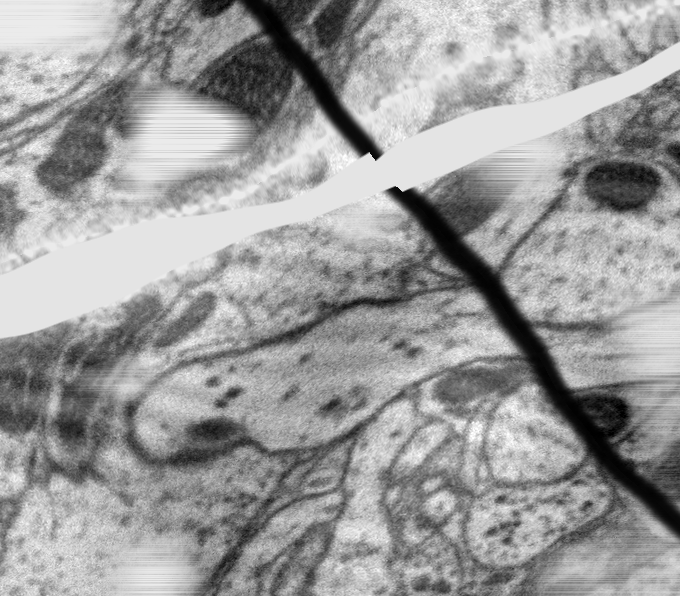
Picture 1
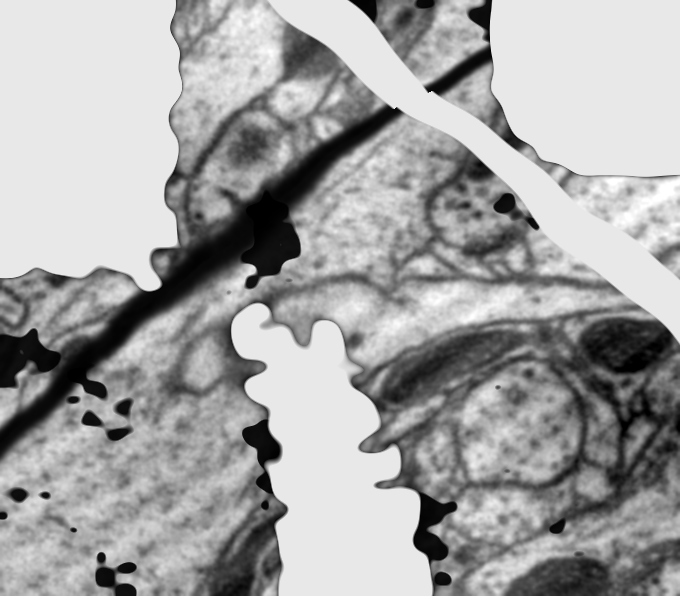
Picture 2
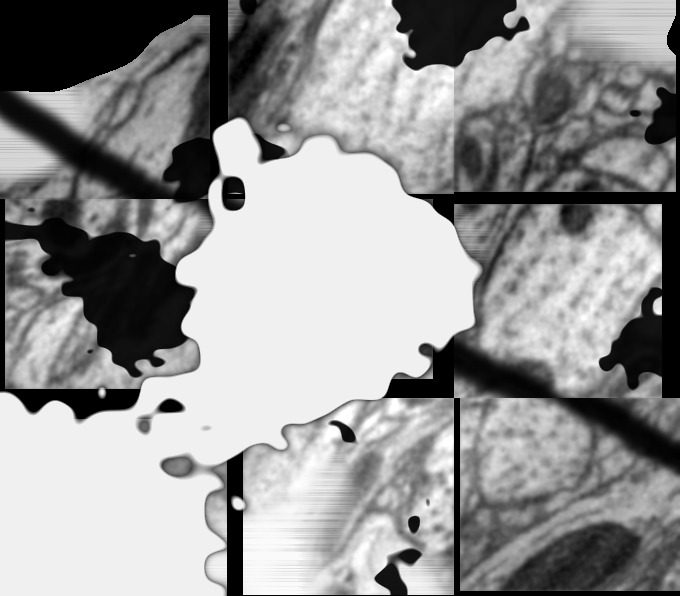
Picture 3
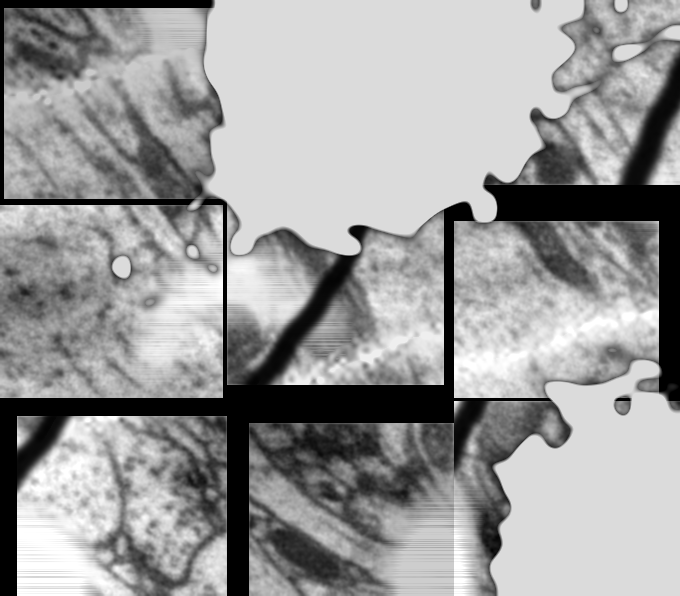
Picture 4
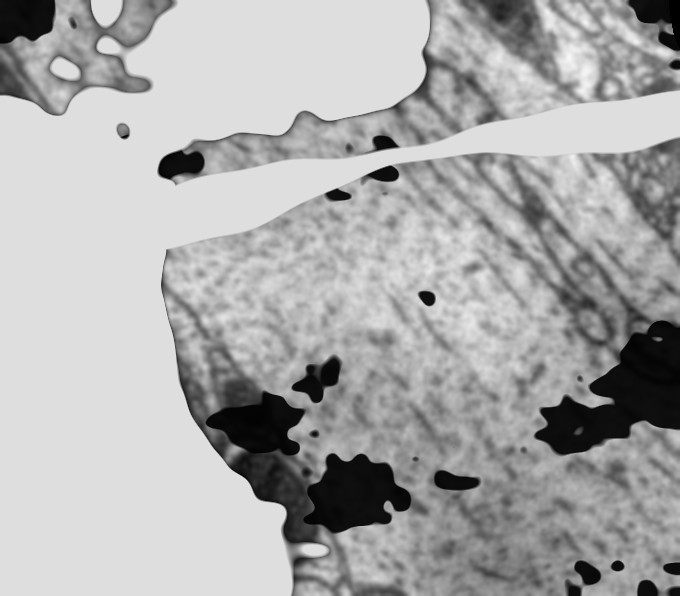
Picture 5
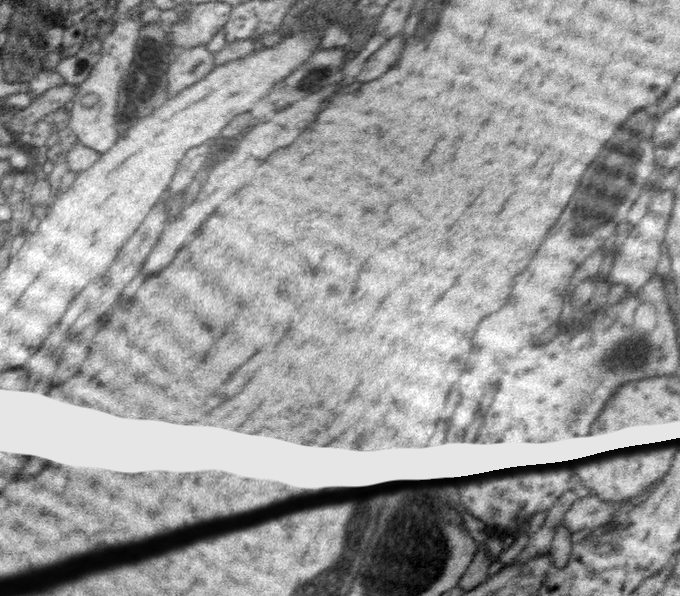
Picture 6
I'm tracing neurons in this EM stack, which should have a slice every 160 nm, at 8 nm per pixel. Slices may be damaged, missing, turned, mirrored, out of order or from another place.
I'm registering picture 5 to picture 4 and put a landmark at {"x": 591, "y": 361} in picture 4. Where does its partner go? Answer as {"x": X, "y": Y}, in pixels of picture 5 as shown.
{"x": 374, "y": 245}

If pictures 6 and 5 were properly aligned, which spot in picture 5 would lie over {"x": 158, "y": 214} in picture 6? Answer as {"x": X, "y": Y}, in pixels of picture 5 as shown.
{"x": 494, "y": 175}

